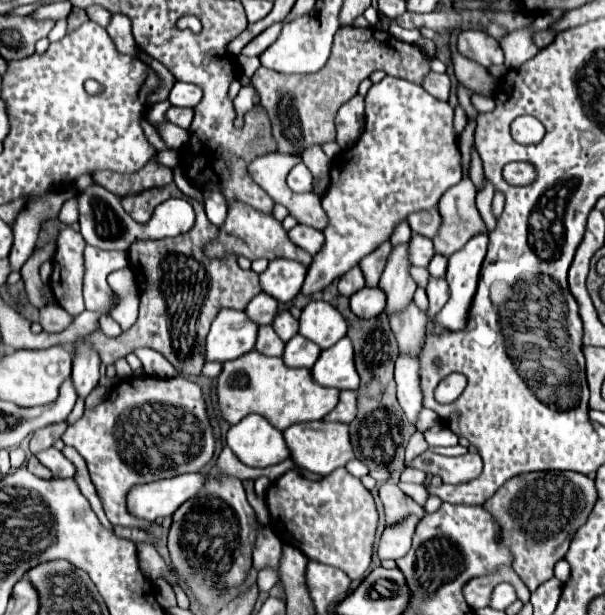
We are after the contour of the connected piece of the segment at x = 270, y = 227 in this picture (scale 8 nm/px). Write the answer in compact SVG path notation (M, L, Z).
M232 202L230 208L228 208L228 218L226 218L226 224L220 228L220 236L210 242L206 246L206 254L212 256L212 258L220 258L224 254L238 254L238 256L246 256L250 260L254 258L266 258L266 260L274 260L274 258L290 258L290 260L296 260L296 262L302 262L304 266L310 266L312 262L312 256L306 254L306 250L294 246L286 232L282 230L282 224L274 218L274 216L268 216L268 214L262 214L242 202Z

